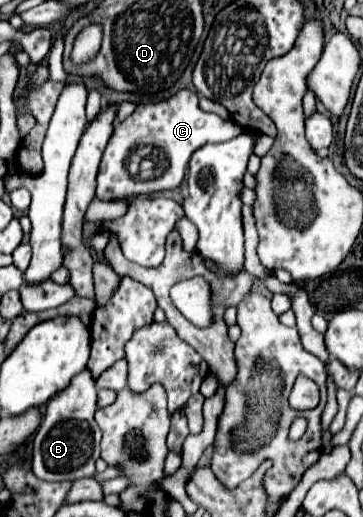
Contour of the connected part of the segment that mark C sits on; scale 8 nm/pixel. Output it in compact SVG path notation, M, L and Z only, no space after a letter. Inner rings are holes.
M181 89L169 99L139 103L137 109L127 119L115 125L115 133L107 143L107 149L99 165L99 175L97 175L97 199L115 201L115 199L125 199L125 197L153 195L159 191L177 189L187 173L191 155L199 147L207 143L229 141L237 137L239 133L241 133L241 127L235 125L233 121L225 121L215 113L205 113L199 107L197 93L193 93L191 89ZM137 145L157 145L157 148L161 148L169 159L169 169L157 179L149 179L149 181L131 179L125 159L129 157L129 151L135 149Z

